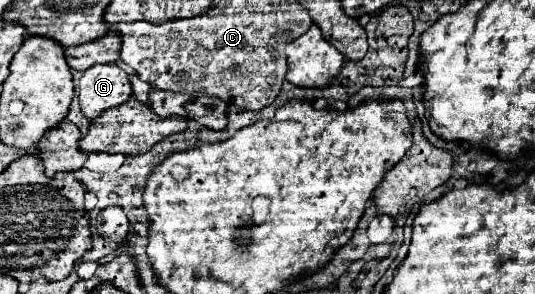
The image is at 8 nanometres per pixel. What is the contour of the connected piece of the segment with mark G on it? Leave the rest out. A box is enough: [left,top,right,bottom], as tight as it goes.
[79,64,131,120]

